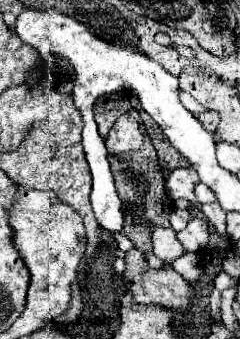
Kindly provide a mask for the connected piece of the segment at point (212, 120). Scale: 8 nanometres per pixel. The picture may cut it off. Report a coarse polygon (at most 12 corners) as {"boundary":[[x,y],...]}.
{"boundary":[[206,111],[198,119],[208,133],[216,131],[220,115]]}

